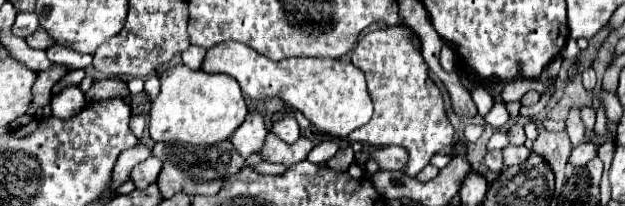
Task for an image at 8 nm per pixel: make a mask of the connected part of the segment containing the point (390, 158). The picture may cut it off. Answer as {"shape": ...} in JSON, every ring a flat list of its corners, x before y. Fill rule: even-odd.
{"shape":[[365,146,365,150,373,150,373,158,379,162,379,166,383,170,401,170,409,160,409,154,403,146,387,146,383,150,375,150,373,146]]}

